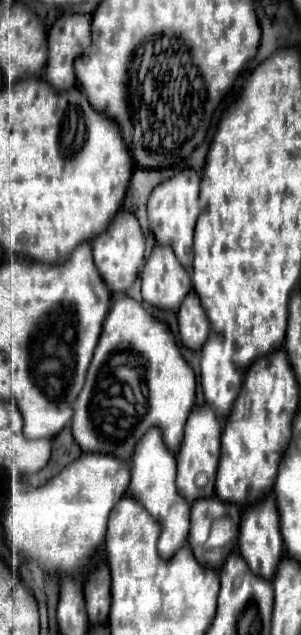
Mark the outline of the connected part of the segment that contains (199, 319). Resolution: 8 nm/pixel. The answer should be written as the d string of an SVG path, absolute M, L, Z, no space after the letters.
M193 290L181 302L177 316L179 316L179 332L183 344L191 350L199 350L207 340L211 328L205 310L201 308L201 304L197 304L197 296L193 296Z

